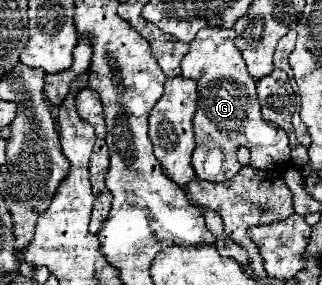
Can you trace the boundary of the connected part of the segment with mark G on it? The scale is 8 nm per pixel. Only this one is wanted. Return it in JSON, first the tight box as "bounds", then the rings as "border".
{"bounds":[182,28,290,182],"border":[[[204,28],[190,42],[190,50],[182,60],[182,74],[192,74],[192,80],[198,82],[198,106],[192,118],[196,134],[192,168],[198,178],[210,182],[226,182],[238,174],[242,164],[236,158],[236,150],[240,146],[250,150],[248,166],[282,170],[290,164],[288,134],[262,120],[254,80],[246,70],[234,38],[234,30]]]}

